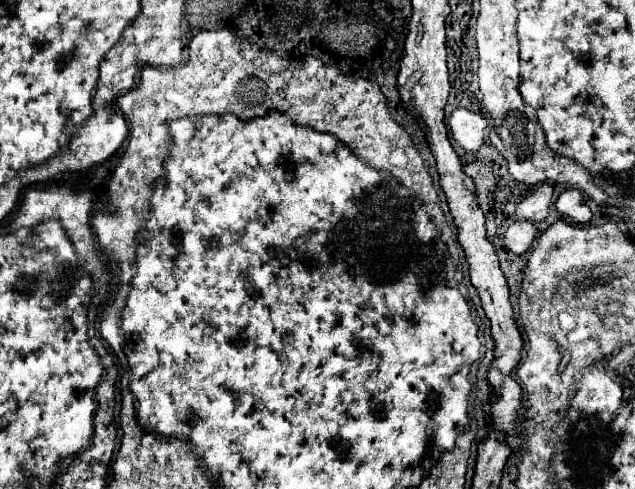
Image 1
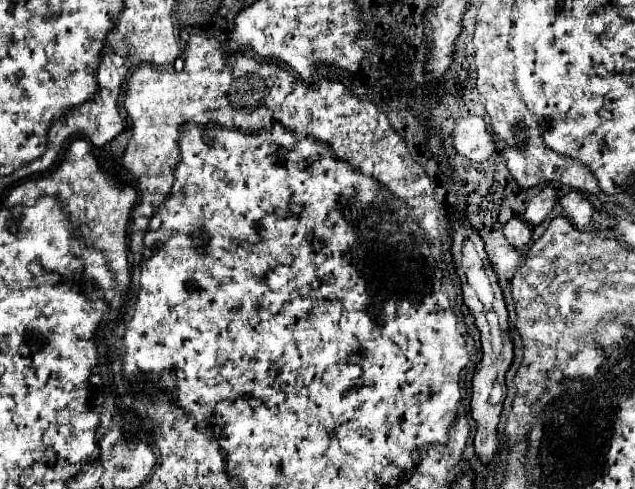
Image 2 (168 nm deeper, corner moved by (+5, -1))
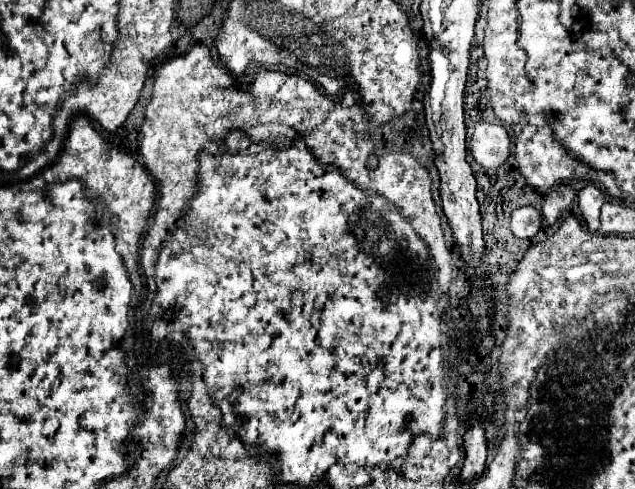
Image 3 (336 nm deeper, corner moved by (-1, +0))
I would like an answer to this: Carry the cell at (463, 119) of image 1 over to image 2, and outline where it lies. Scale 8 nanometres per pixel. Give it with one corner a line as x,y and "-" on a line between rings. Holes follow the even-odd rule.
480,116
460,118
454,126
452,138
454,138
454,148
472,162
482,162
492,152
496,152
496,142
490,136
486,122

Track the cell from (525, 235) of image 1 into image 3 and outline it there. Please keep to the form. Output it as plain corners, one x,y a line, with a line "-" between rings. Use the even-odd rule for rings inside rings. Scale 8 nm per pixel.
520,207
512,211
510,229
520,239
532,239
542,227
542,215
534,207

